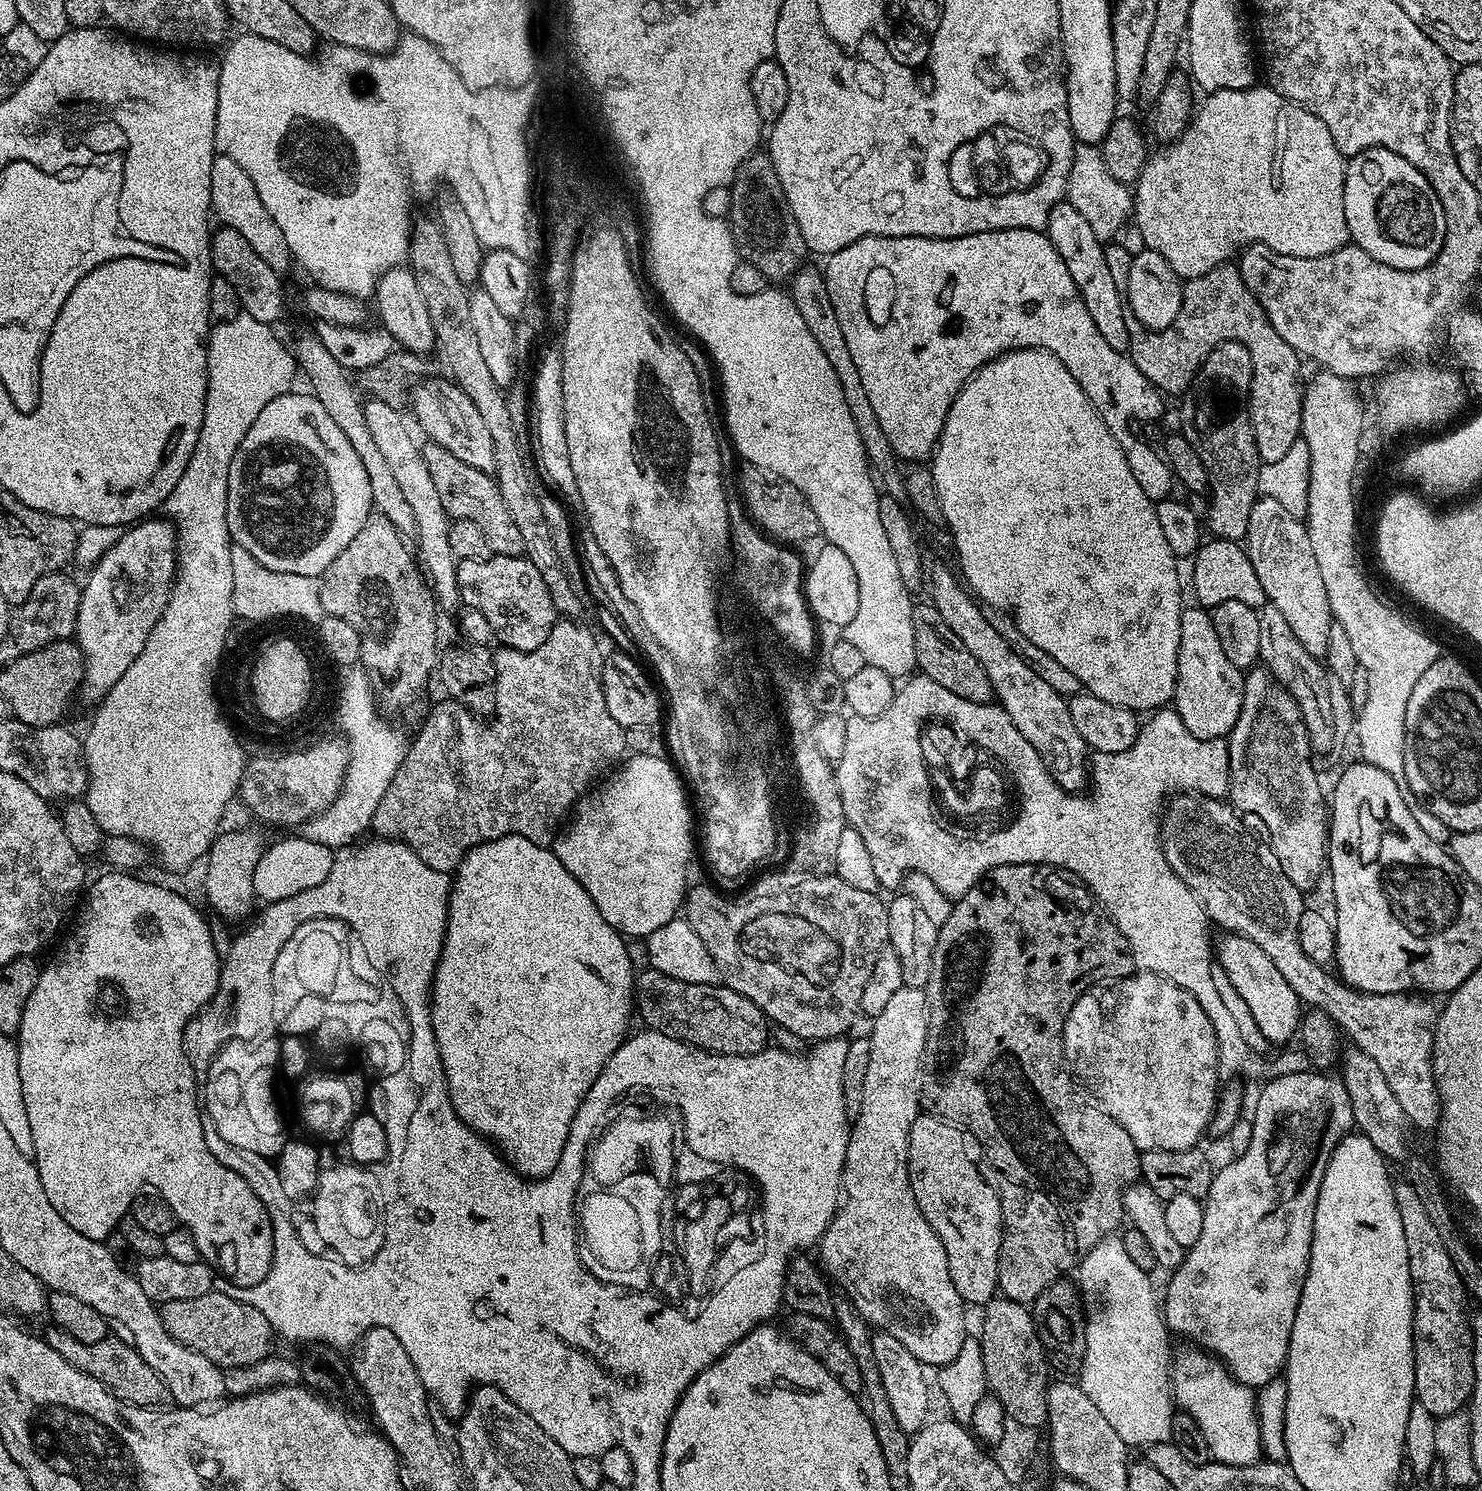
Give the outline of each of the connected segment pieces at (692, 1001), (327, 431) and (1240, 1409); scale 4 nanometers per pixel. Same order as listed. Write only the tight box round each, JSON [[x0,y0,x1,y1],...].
[[634,967,770,1056],[226,390,373,578],[1172,1346,1261,1466]]

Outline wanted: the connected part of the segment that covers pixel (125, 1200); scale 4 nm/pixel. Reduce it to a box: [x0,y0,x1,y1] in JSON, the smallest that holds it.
[18,871,272,1289]

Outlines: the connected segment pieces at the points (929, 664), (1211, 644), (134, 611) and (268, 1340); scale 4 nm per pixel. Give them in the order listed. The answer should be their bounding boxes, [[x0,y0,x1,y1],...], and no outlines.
[[912,602,993,703],[1174,607,1245,740],[74,518,177,702],[159,1290,274,1370]]

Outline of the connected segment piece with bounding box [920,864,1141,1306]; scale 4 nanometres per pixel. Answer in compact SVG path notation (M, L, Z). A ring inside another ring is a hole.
M1007 864L990 870L980 883L975 884L965 896L953 903L950 918L939 928L938 942L934 946L934 962L928 979L928 1046L926 1049L926 1071L920 1081L920 1107L928 1114L956 1113L966 1122L973 1141L984 1147L984 1156L1004 1176L1009 1176L1016 1184L1024 1184L1024 1232L1005 1231L998 1258L998 1288L1008 1299L1019 1304L1031 1305L1056 1280L1075 1269L1077 1257L1072 1257L1068 1249L1068 1232L1060 1216L1068 1215L1068 1220L1080 1231L1085 1249L1093 1248L1099 1240L1111 1236L1121 1227L1120 1219L1125 1219L1124 1193L1129 1185L1137 1183L1140 1175L1140 1149L1134 1146L1130 1134L1109 1116L1103 1108L1090 1102L1083 1091L1076 1092L1077 1081L1064 1058L1064 1019L1078 1002L1078 998L1097 982L1111 982L1121 976L1131 976L1136 968L1136 959L1128 949L1126 938L1118 930L1116 923L1098 907L1093 895L1083 884L1069 878L1063 871L1047 864Z

